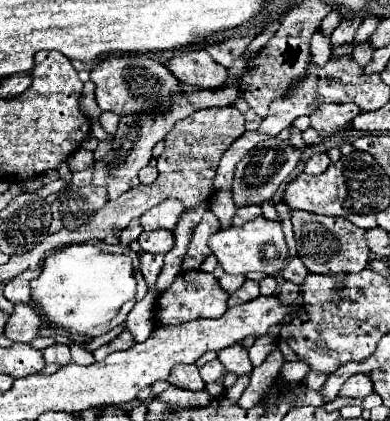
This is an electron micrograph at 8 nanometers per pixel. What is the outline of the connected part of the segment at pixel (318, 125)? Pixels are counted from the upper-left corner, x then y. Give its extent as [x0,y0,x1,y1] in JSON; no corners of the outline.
[311,103,361,137]

